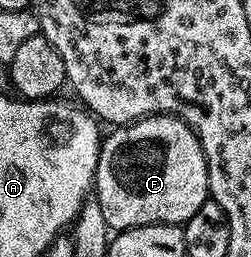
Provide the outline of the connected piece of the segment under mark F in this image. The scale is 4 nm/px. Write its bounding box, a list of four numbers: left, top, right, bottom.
[95,116,209,233]

